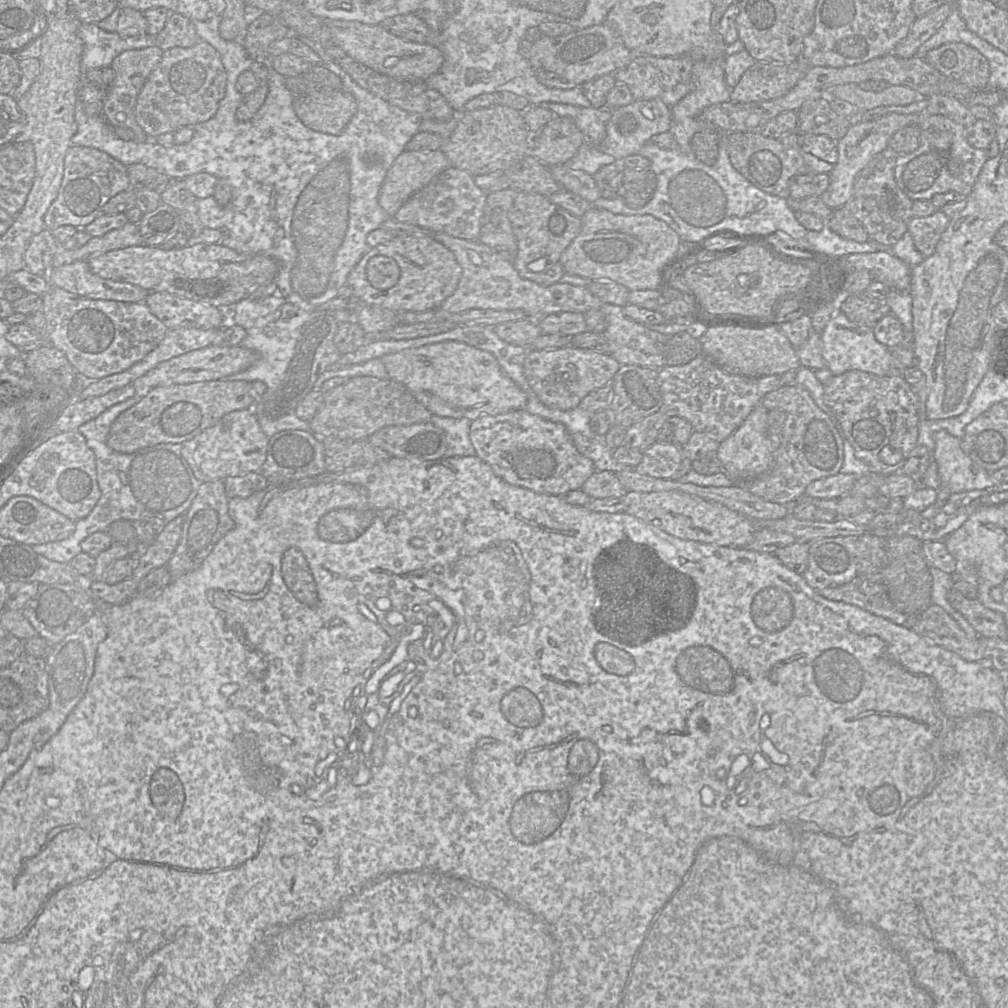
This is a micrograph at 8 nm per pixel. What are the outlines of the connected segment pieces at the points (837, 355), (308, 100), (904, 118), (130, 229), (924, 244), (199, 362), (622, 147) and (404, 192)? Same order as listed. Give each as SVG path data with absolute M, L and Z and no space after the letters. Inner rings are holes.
M840 310L827 323L821 333L821 340L823 359L833 375L840 375L849 370L861 370L883 377L889 372L892 362L890 348L876 339L873 328L852 322Z
M343 89L297 96L293 105L306 127L331 135L340 134L358 109L354 96Z
M890 113L872 121L854 121L847 134L837 142L838 161L830 172L830 185L821 196L823 202L832 210L847 206L853 198L854 183L859 172L889 146L891 137L900 129L919 125L924 114Z
M127 222L123 227L108 231L100 237L92 237L82 247L74 250L59 249L51 267L59 267L75 261L85 260L115 249L144 245L138 224Z
M938 209L929 216L913 216L908 221L908 231L912 236L914 245L924 258L934 253L949 222L950 218Z
M209 345L204 348L189 351L158 364L145 375L133 381L132 384L136 390L136 395L144 397L152 388L158 386L190 384L223 379L231 374L249 368L258 358L259 354L256 351L240 345L230 347Z
M660 99L638 100L612 111L606 126L606 137L595 145L600 151L622 161L627 156L637 154L641 147L653 136L669 131L672 122L672 110Z
M404 150L388 170L378 194L379 205L393 216L417 191L451 165L442 150Z

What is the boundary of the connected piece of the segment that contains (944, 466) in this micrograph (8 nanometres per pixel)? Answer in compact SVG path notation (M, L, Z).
M945 430L936 432L933 439L932 460L937 465L940 477L938 501L945 501L955 493L982 490L1001 483L962 451L960 439Z

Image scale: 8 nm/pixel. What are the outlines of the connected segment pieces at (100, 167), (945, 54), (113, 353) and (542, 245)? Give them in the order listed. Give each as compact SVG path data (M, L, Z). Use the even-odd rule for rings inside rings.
M71 145L64 158L64 174L58 195L43 217L45 228L52 231L59 226L71 225L83 229L102 214L102 208L110 198L129 188L125 165L98 149Z
M960 42L946 43L930 50L923 58L945 78L972 88L988 85L989 62L972 46Z
M51 285L42 296L46 342L62 351L79 376L84 380L99 380L122 372L142 360L164 338L167 327L151 313L144 302L126 303L114 300L93 300Z
M518 192L508 212L508 218L518 243L514 267L519 275L542 286L550 286L561 281L565 273L561 256L580 234L582 229L581 217L552 203L547 196Z

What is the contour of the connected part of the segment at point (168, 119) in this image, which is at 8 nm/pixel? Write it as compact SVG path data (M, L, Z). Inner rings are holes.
M199 41L190 48L168 49L138 95L136 121L149 138L206 122L216 114L224 98L226 84L227 73L220 56L208 42Z

